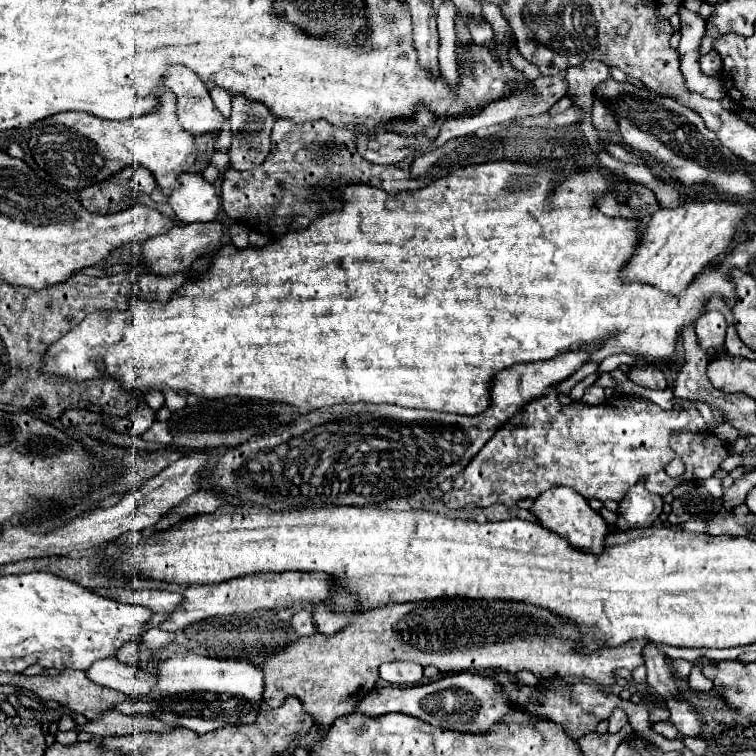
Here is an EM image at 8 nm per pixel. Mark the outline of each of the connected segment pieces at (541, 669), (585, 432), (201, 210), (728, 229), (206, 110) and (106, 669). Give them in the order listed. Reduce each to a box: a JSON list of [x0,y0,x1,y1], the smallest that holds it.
[[259,600,643,726],[443,388,727,508],[167,174,219,222],[619,196,745,294],[163,66,223,136],[85,656,155,696]]

